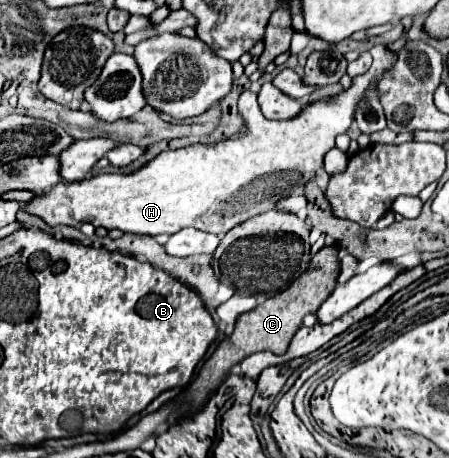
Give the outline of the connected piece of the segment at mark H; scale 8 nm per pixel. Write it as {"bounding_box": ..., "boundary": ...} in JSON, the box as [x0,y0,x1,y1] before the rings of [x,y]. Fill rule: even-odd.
{"bounding_box":[25,45,395,235],"boundary":[[[373,45],[369,49],[373,58],[371,69],[353,79],[351,89],[339,93],[337,97],[329,101],[319,101],[315,105],[309,105],[301,111],[299,117],[287,119],[287,121],[269,121],[263,117],[257,94],[261,85],[253,82],[251,86],[239,96],[239,113],[245,119],[245,131],[241,131],[237,137],[231,137],[217,145],[189,145],[177,151],[165,151],[159,157],[155,157],[149,165],[143,169],[131,173],[131,175],[95,175],[91,179],[75,181],[69,185],[57,183],[51,187],[51,191],[43,191],[35,195],[31,201],[25,203],[25,211],[31,215],[41,217],[47,225],[69,225],[79,227],[83,223],[91,223],[95,227],[105,229],[121,229],[125,233],[137,233],[137,235],[173,235],[179,229],[195,227],[199,231],[207,231],[213,235],[225,235],[235,225],[247,221],[253,215],[259,215],[263,211],[273,209],[273,205],[285,197],[285,193],[291,187],[305,185],[309,179],[315,177],[315,171],[323,167],[323,157],[329,149],[335,147],[335,137],[345,133],[353,121],[355,107],[365,93],[367,85],[377,85],[379,77],[395,63],[395,53],[387,51],[385,45]]]}

